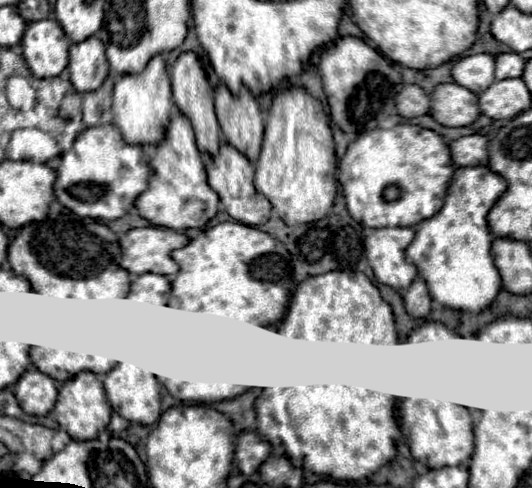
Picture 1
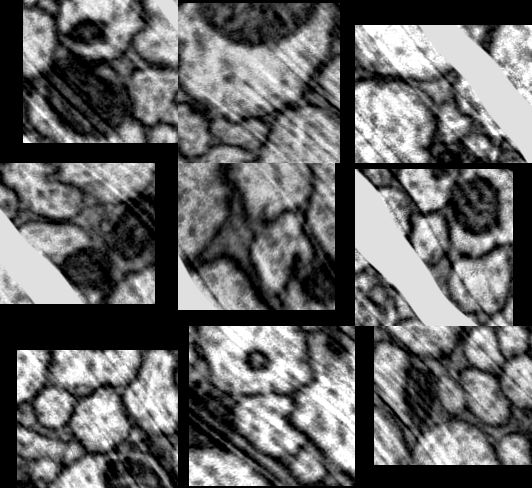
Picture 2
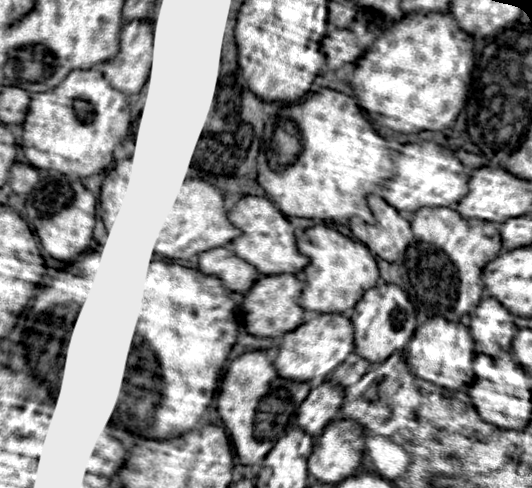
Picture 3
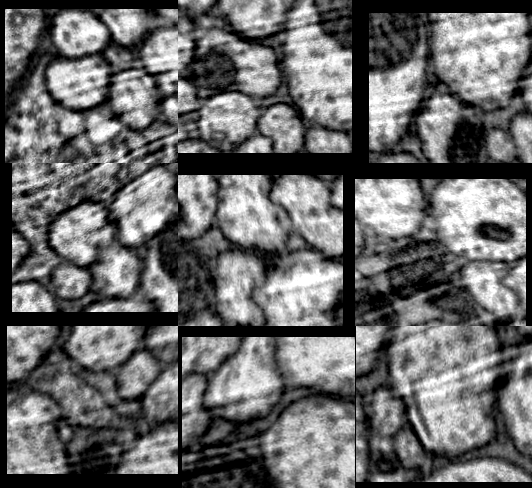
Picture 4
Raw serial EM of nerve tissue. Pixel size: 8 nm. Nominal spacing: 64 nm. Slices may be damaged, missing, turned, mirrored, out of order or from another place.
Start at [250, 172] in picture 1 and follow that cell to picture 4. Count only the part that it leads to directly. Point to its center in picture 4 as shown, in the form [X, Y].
[306, 200]

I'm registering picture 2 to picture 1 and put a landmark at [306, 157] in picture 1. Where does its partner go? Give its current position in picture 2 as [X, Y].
[322, 142]

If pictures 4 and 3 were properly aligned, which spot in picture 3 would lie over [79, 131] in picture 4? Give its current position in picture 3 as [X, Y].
[410, 477]

